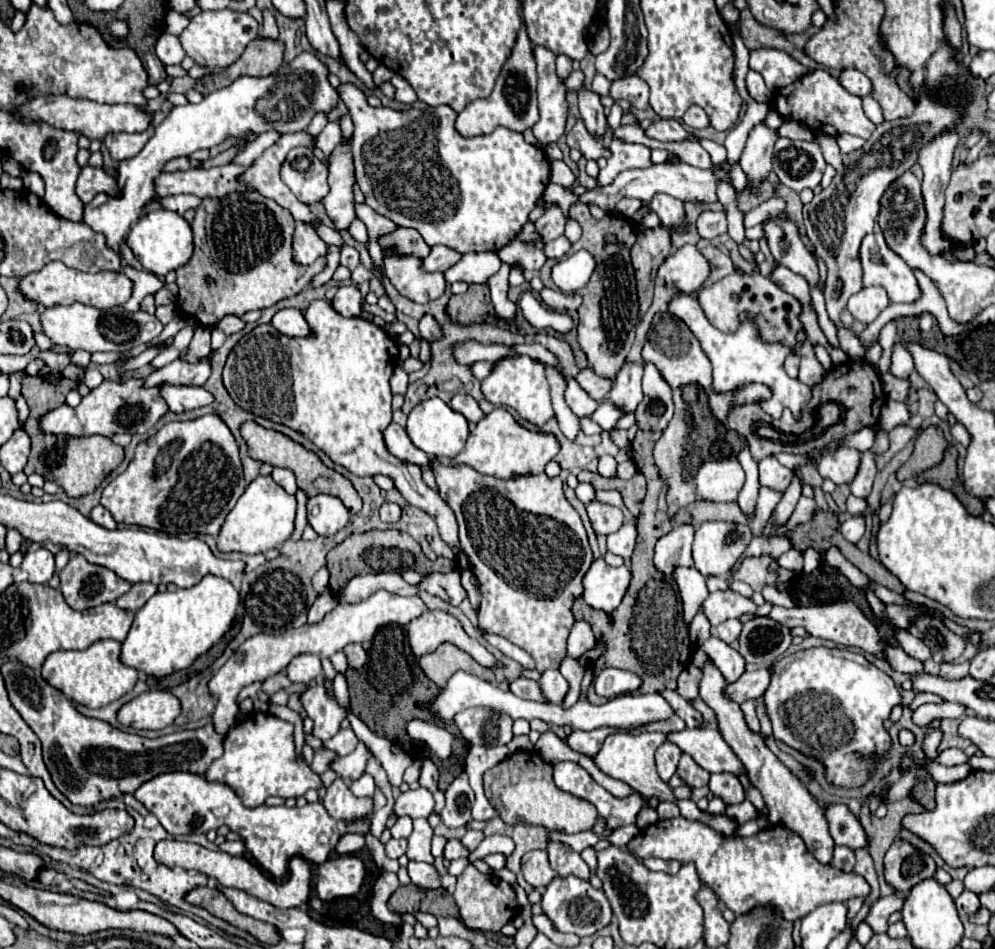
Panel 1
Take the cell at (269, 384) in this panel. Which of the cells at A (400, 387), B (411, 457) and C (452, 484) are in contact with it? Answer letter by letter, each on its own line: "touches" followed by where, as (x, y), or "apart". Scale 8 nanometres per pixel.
A: touches (389, 379)
B: touches (405, 461)
C: touches (455, 518)

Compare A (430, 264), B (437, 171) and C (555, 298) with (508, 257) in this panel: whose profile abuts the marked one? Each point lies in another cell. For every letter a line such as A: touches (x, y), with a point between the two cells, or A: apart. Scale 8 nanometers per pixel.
A: apart
B: touches (507, 244)
C: apart

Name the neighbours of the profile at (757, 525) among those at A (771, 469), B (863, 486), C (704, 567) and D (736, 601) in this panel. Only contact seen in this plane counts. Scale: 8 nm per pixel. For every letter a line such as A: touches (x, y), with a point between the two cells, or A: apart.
A: touches (772, 488)
B: apart
C: touches (750, 529)
D: apart

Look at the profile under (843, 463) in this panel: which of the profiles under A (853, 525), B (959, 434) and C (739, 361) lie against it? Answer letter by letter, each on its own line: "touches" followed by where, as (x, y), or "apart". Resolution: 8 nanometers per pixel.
A: apart
B: apart
C: apart

